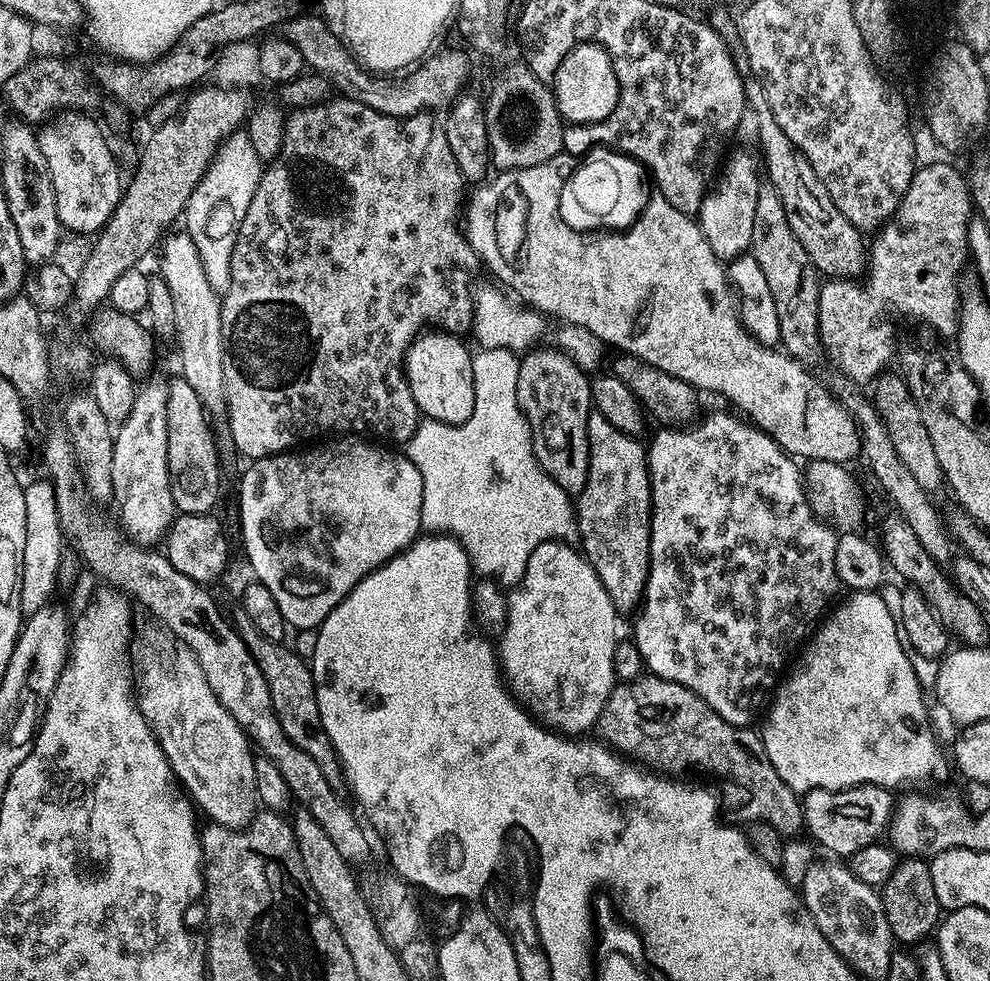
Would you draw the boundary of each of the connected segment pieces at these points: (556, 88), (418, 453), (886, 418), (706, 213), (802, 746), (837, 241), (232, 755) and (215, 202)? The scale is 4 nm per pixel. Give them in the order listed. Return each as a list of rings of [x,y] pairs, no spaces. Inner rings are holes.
[[[594,42],[577,44],[567,53],[555,72],[552,89],[561,117],[574,126],[593,124],[610,116],[620,100],[615,64],[608,52]]]
[[[486,348],[477,351],[472,357],[472,369],[474,370],[474,414],[461,424],[447,424],[437,420],[421,419],[416,425],[412,437],[406,441],[406,454],[414,466],[418,466],[418,474],[422,474],[422,518],[420,527],[428,534],[447,534],[456,537],[466,550],[469,562],[472,563],[473,573],[481,577],[495,580],[501,586],[515,586],[522,578],[526,570],[526,562],[530,562],[530,554],[542,542],[563,537],[567,528],[574,524],[574,504],[567,494],[542,470],[542,466],[536,461],[536,452],[532,449],[532,431],[518,406],[518,370],[521,357],[517,353],[505,348]]]
[[[888,370],[876,377],[874,387],[870,392],[871,399],[874,401],[882,423],[889,432],[890,441],[893,442],[902,464],[914,474],[915,481],[925,491],[929,494],[936,494],[936,491],[940,487],[943,489],[946,484],[942,466],[938,466],[938,453],[934,450],[934,442],[930,442],[930,434],[926,434],[926,422],[922,422],[922,414],[910,394],[908,383],[903,375],[893,372]]]
[[[736,152],[730,156],[727,157],[718,179],[704,196],[698,213],[698,223],[706,242],[712,243],[714,254],[724,262],[734,259],[735,256],[745,255],[749,251],[758,188],[762,179],[755,155],[752,157],[748,152]]]
[[[879,591],[852,592],[840,605],[838,604],[823,617],[822,623],[803,645],[802,651],[795,657],[796,665],[794,660],[786,675],[777,683],[774,695],[767,705],[768,717],[764,720],[762,739],[766,754],[770,758],[770,766],[774,766],[778,778],[782,778],[782,782],[786,782],[786,786],[790,786],[790,790],[797,794],[809,792],[812,788],[853,788],[855,784],[877,784],[889,790],[896,790],[899,784],[916,783],[912,785],[920,786],[923,780],[942,779],[948,768],[950,772],[950,760],[949,757],[948,760],[944,757],[943,750],[936,745],[936,736],[932,733],[931,722],[928,721],[928,704],[924,701],[926,692],[918,674],[914,674],[914,666],[910,666],[910,658],[904,649],[905,641],[902,639],[898,621],[890,614],[890,609],[880,597]]]
[[[745,79],[744,99],[751,115],[752,112],[756,115],[756,136],[760,139],[759,155],[762,157],[763,171],[768,181],[777,188],[790,228],[809,255],[811,267],[817,273],[825,272],[823,275],[828,278],[859,277],[866,268],[866,240],[860,237],[863,236],[861,229],[855,228],[850,218],[846,218],[846,214],[842,214],[842,210],[834,206],[826,186],[820,181],[818,174],[814,174],[814,166],[810,166],[808,159],[796,149],[794,142],[786,138],[782,126],[778,126],[778,118],[774,118],[770,110],[770,102],[759,79]]]
[[[148,632],[144,633],[138,652],[134,654],[134,666],[137,666],[138,674],[136,677],[135,672],[134,684],[140,712],[162,746],[173,777],[182,785],[193,805],[203,815],[205,812],[211,823],[222,824],[227,828],[245,828],[258,811],[253,745],[238,722],[234,722],[230,710],[226,710],[226,706],[218,702],[214,690],[210,690],[210,682],[206,682],[206,674],[202,672],[202,666],[198,666],[198,658],[194,658],[191,650],[171,635],[163,635],[151,636]]]
[[[247,131],[233,132],[216,149],[206,174],[184,207],[183,227],[197,246],[206,277],[209,278],[210,286],[216,290],[230,286],[230,258],[234,242],[238,238],[242,218],[246,218],[246,210],[250,210],[250,198],[254,198],[254,190],[258,190],[261,171],[262,161],[255,153]]]

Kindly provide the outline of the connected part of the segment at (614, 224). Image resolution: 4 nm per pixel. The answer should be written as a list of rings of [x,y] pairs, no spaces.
[[[593,147],[560,188],[559,216],[580,231],[628,228],[640,216],[650,195],[642,174],[643,165],[630,156],[608,147]]]

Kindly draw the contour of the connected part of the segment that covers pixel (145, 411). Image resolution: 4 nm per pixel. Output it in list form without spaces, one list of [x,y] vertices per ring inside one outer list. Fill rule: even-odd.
[[[164,380],[140,384],[130,414],[115,429],[112,442],[112,500],[120,511],[118,524],[128,539],[141,546],[159,545],[178,515],[167,468],[167,408],[168,384]]]

